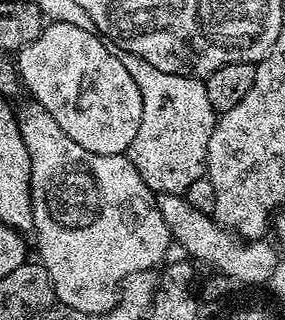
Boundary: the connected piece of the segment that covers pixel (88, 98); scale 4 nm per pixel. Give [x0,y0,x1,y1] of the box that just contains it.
[17,21,143,155]

